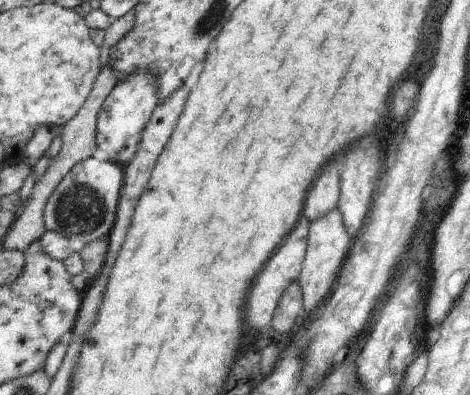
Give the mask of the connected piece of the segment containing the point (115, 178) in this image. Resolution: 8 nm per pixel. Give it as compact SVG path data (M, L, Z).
M93 157L73 166L49 197L44 210L46 228L67 236L77 252L88 243L108 239L114 230L125 180L124 167L115 161L101 161Z

